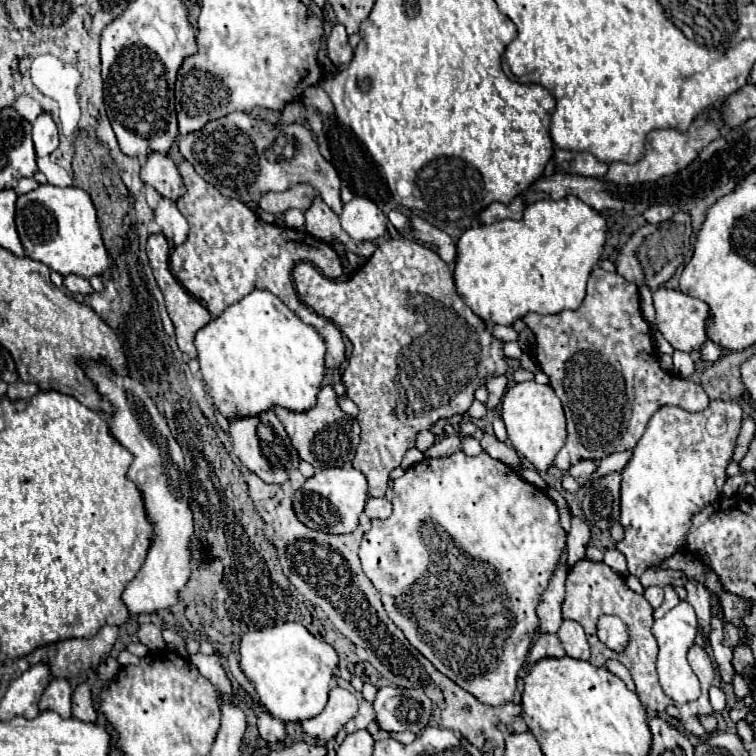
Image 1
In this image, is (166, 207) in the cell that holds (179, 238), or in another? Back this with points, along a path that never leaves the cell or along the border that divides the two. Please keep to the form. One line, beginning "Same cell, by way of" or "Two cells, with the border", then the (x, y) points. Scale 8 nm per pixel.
Same cell, by way of (179, 236)

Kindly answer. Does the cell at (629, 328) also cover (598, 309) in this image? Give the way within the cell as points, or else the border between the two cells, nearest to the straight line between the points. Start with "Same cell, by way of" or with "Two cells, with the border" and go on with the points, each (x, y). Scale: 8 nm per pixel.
Same cell, by way of (619, 313)

